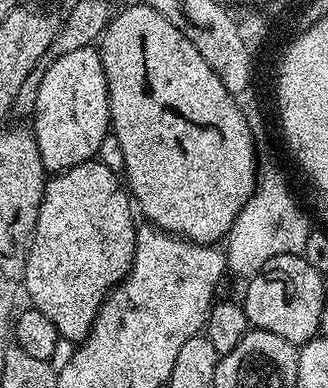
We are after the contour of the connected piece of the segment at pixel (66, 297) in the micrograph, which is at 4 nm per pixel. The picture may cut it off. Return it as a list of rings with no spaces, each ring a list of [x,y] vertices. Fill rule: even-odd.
[[[87,160],[68,170],[52,175],[43,187],[43,201],[35,223],[35,235],[27,249],[27,265],[23,275],[25,296],[30,307],[37,309],[53,326],[57,326],[64,341],[81,342],[91,332],[93,322],[116,284],[131,273],[135,253],[135,229],[137,220],[131,217],[133,201],[114,168],[105,166],[100,160]]]

